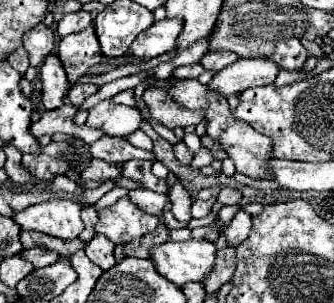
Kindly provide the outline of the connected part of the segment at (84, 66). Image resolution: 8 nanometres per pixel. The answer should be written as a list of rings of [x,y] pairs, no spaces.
[[[93,24],[89,28],[85,28],[83,32],[61,38],[57,54],[63,62],[69,82],[77,82],[83,74],[89,72],[89,68],[97,66],[101,62],[103,54],[101,54]]]

